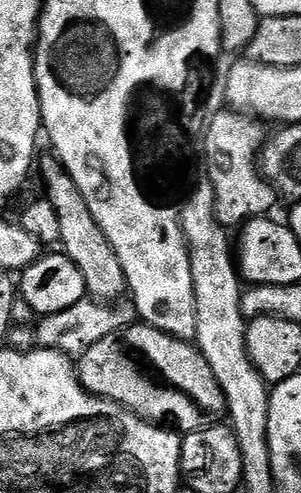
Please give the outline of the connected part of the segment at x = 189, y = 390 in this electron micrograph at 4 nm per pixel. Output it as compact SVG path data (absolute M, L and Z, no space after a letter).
M137 321L130 327L110 333L110 337L102 337L98 345L90 345L90 349L86 349L79 356L78 374L80 384L91 395L121 403L141 419L167 421L173 428L184 433L217 426L228 413L226 397L218 385L218 377L214 377L214 369L210 369L199 347L149 327L143 321Z

